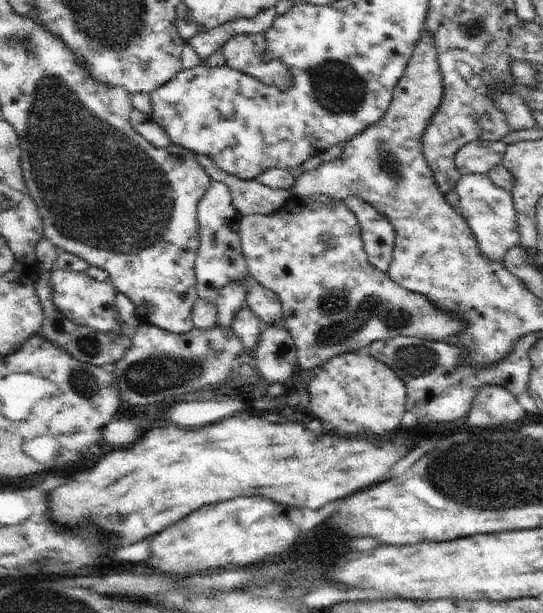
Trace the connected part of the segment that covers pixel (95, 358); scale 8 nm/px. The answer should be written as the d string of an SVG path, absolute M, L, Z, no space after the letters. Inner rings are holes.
M53 270L41 272L34 284L45 315L42 327L40 328L42 335L48 341L62 346L73 358L80 360L82 363L111 368L111 366L119 362L126 355L126 352L130 350L132 347L132 338L135 336L135 333L139 332L138 328L144 323L138 315L134 302L122 292L118 292L115 295L115 305L119 309L120 316L120 325L118 326L120 333L104 333L88 326L79 326L76 322L64 317L63 313L57 310L53 304L52 286L50 283L52 272Z

